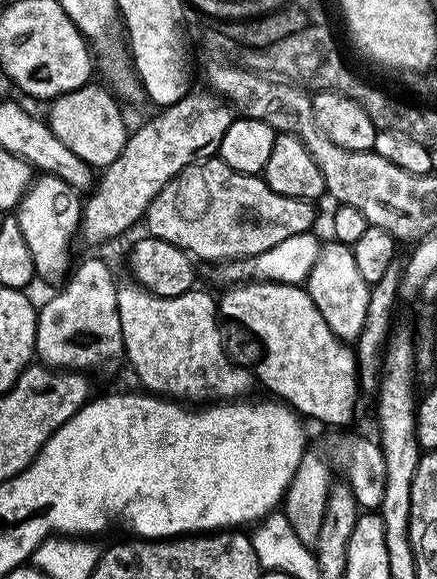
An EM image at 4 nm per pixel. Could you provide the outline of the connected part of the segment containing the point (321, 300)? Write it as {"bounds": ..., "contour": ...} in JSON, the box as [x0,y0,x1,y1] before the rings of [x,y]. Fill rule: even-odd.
{"bounds":[306,241,370,341],"contour":[[[328,241],[323,244],[314,261],[314,269],[310,269],[306,280],[308,296],[314,301],[318,313],[322,313],[322,321],[334,329],[339,339],[355,341],[366,324],[367,303],[370,301],[370,285],[358,273],[354,265],[354,255],[349,244]]]}

